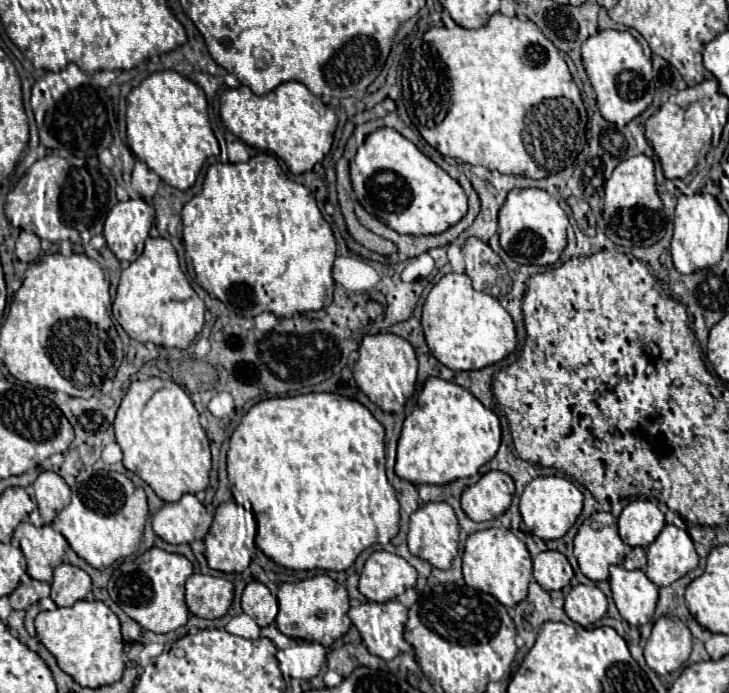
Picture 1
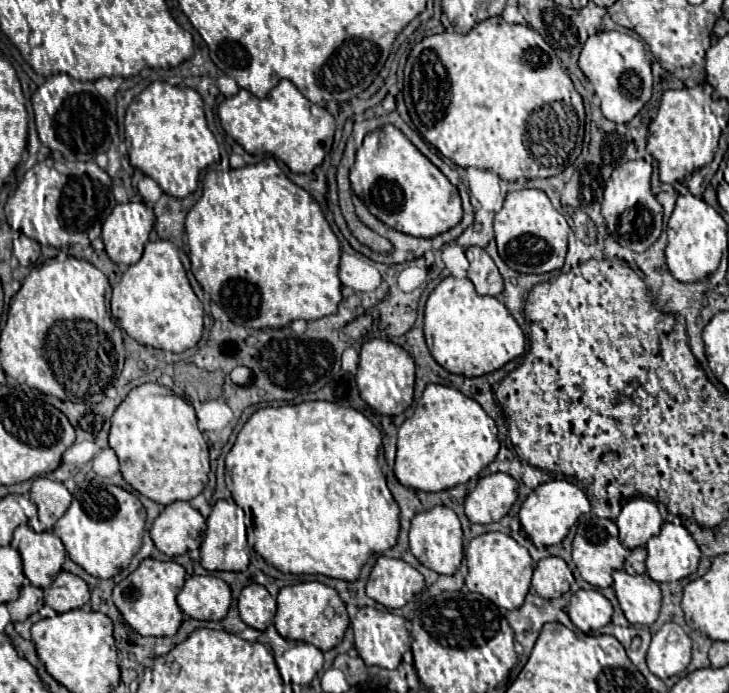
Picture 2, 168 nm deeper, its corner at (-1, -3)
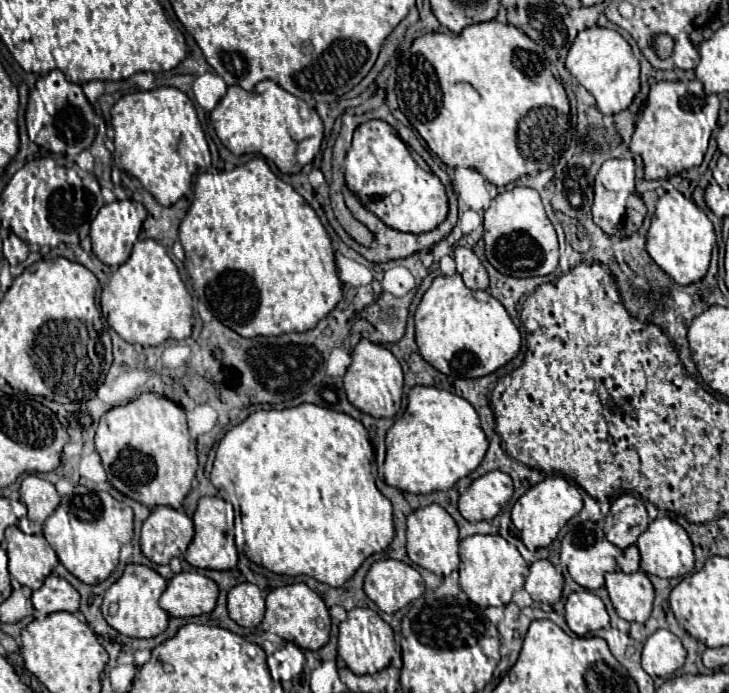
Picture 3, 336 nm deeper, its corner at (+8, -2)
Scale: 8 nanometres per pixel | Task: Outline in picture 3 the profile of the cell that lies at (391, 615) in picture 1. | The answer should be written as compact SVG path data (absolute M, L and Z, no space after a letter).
M351 609L347 613L347 619L339 625L339 643L337 653L345 661L345 665L355 675L367 675L377 673L385 669L395 653L395 641L393 641L393 629L371 609Z

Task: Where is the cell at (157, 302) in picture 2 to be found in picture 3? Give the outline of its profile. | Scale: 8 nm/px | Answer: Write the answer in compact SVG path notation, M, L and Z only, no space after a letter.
M143 239L133 245L127 263L123 263L103 287L101 313L121 339L131 345L151 347L167 339L183 341L191 335L193 301L165 247L153 239Z

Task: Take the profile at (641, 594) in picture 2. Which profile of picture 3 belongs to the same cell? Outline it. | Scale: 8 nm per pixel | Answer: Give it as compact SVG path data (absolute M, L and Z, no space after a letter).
M613 571L605 575L605 587L617 615L625 621L643 623L653 609L653 585L647 573Z

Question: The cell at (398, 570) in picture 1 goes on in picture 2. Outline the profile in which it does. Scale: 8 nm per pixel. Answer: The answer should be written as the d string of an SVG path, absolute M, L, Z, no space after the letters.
M380 556L366 582L366 594L386 608L402 608L424 588L424 576L404 560Z

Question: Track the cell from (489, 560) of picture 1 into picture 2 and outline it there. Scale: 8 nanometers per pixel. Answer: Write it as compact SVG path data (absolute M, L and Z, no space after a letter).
M488 532L472 538L466 550L466 564L468 564L466 586L470 592L482 594L484 598L498 604L498 608L514 610L522 606L524 596L530 590L534 560L530 558L528 550L520 546L512 536L502 532Z

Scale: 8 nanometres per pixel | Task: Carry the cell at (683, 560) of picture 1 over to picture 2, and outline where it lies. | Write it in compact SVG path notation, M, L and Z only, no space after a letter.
M664 524L658 536L646 544L646 574L654 582L678 582L696 572L700 548L684 526Z

